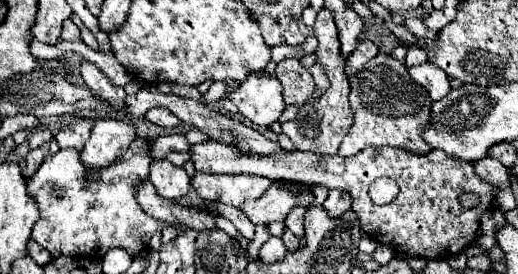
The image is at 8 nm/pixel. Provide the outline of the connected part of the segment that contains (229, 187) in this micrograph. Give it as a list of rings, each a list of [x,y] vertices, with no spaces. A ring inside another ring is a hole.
[[[196,172],[192,178],[192,186],[196,188],[198,196],[206,202],[220,200],[224,204],[240,208],[244,200],[254,200],[260,198],[272,182],[262,176],[250,176],[250,174],[202,174]]]

